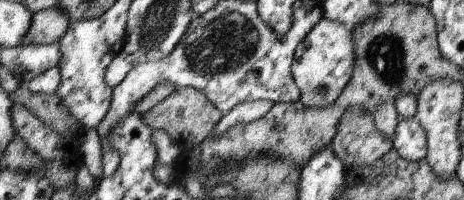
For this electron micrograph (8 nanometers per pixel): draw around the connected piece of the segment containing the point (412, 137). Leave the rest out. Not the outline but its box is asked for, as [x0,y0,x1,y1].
[393,118,428,162]

